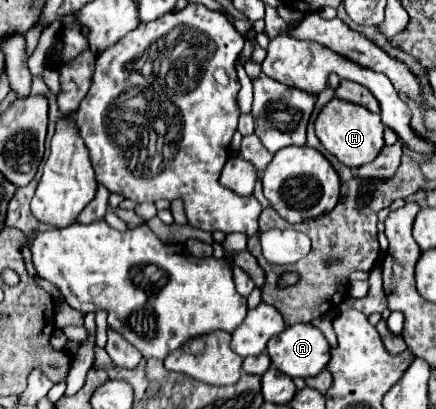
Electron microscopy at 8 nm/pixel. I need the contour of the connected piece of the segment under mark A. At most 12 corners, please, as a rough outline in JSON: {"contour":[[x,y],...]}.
{"contour":[[312,323],[268,341],[272,363],[290,377],[314,377],[330,345]]}

